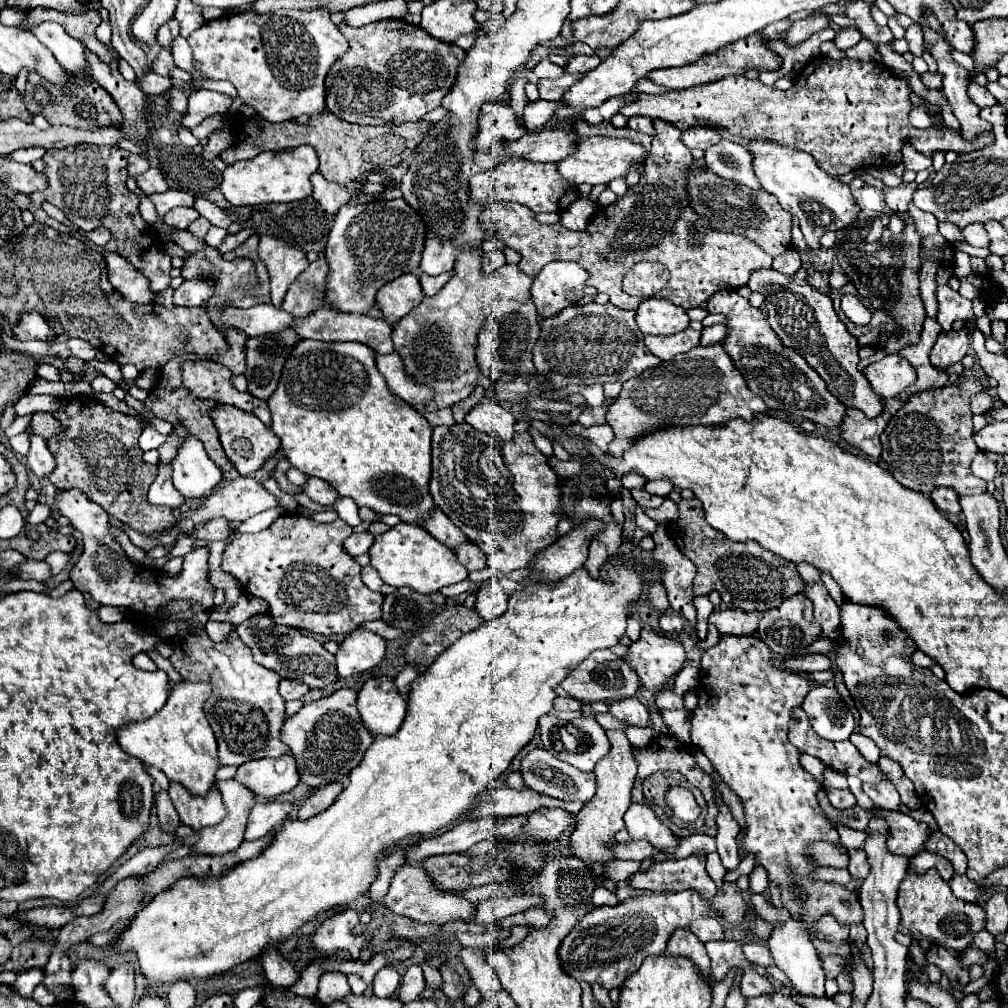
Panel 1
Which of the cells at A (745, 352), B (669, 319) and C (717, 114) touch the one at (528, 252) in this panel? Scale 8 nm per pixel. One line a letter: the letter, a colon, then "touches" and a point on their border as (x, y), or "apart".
A: touches (721, 289)
B: touches (673, 303)
C: touches (668, 121)

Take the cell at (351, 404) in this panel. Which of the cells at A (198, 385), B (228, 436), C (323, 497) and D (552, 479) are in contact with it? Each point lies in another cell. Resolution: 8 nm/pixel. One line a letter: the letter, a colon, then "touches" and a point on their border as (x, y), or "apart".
A: touches (269, 412)
B: touches (275, 434)
C: touches (325, 481)
D: touches (431, 469)

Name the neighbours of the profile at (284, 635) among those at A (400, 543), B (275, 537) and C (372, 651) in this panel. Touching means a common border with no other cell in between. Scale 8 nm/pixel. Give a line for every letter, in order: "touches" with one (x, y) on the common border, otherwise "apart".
A: apart
B: touches (282, 624)
C: touches (335, 666)

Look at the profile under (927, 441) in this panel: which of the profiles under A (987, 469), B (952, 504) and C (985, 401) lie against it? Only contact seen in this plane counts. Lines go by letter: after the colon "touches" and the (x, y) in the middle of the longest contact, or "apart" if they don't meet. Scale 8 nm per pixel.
A: touches (972, 472)
B: touches (944, 486)
C: touches (970, 398)

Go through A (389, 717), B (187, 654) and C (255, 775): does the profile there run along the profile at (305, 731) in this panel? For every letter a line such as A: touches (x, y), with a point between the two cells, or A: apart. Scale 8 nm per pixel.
A: touches (359, 717)
B: touches (281, 739)
C: touches (295, 764)

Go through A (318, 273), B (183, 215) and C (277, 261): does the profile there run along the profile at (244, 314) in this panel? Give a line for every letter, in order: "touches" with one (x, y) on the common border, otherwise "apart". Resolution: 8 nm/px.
A: touches (288, 311)
B: apart
C: touches (275, 305)

